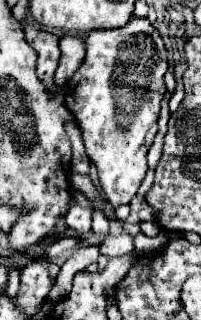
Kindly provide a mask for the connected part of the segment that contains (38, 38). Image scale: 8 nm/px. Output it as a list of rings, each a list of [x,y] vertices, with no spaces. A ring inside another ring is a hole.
[[[25,25],[25,39],[39,55],[37,75],[39,75],[41,83],[49,89],[55,89],[57,87],[55,69],[57,69],[57,61],[59,61],[59,37],[49,31],[41,31],[41,29]]]

